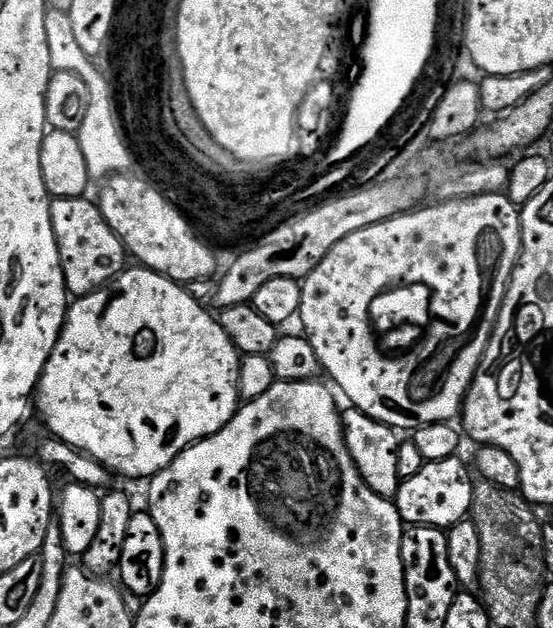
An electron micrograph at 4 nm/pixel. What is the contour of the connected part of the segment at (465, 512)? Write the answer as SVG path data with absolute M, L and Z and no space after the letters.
M455 455L445 460L424 462L419 473L400 482L397 496L393 499L404 524L448 529L466 520L471 510L475 482L469 471L470 466L467 467Z

